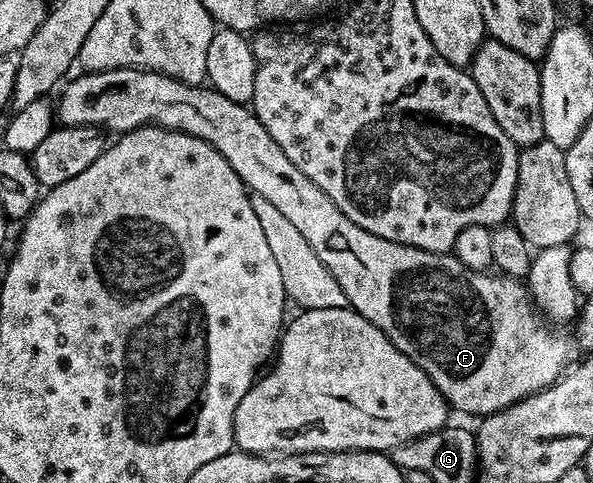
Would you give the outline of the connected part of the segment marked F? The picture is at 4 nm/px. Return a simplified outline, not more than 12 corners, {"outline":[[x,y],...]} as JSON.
{"outline":[[130,66],[63,125],[210,144],[453,411],[574,351],[517,279],[358,228],[245,103]]}

